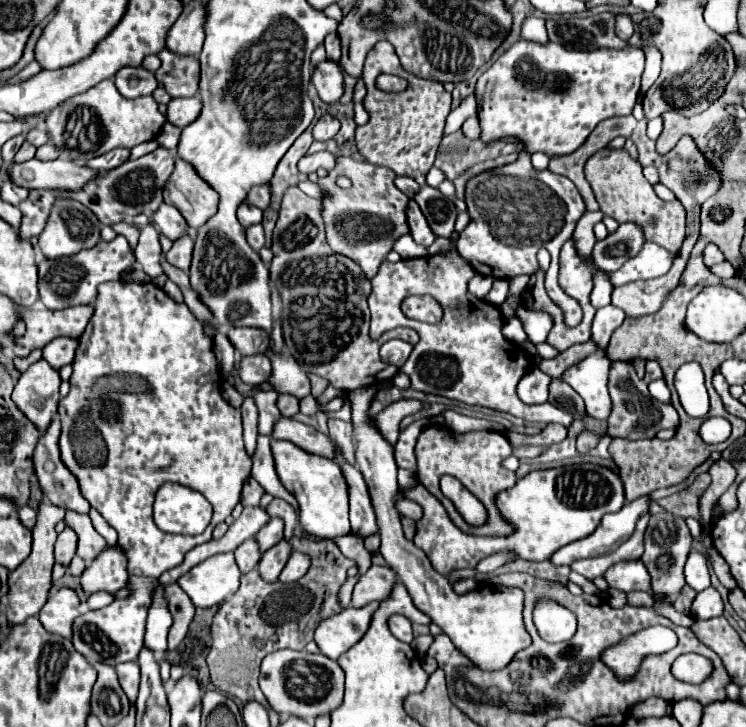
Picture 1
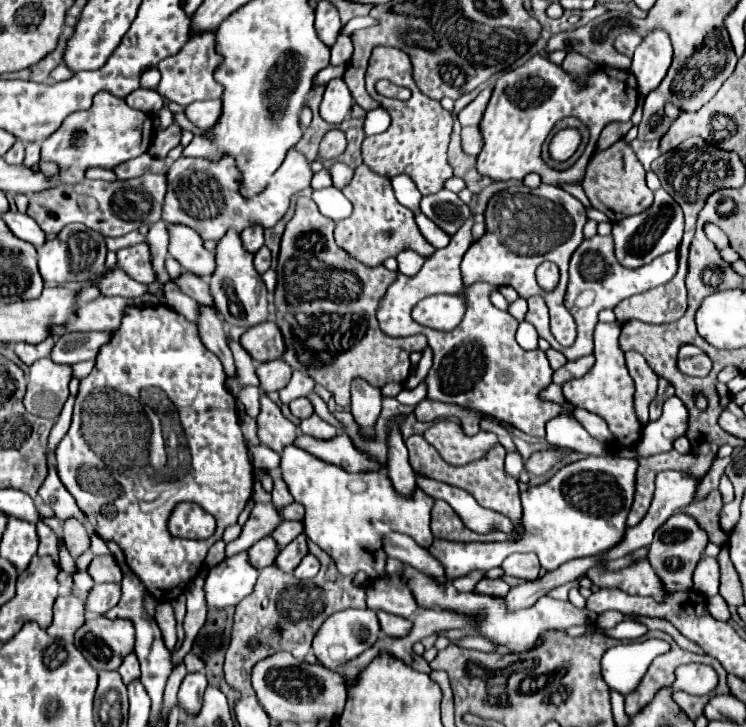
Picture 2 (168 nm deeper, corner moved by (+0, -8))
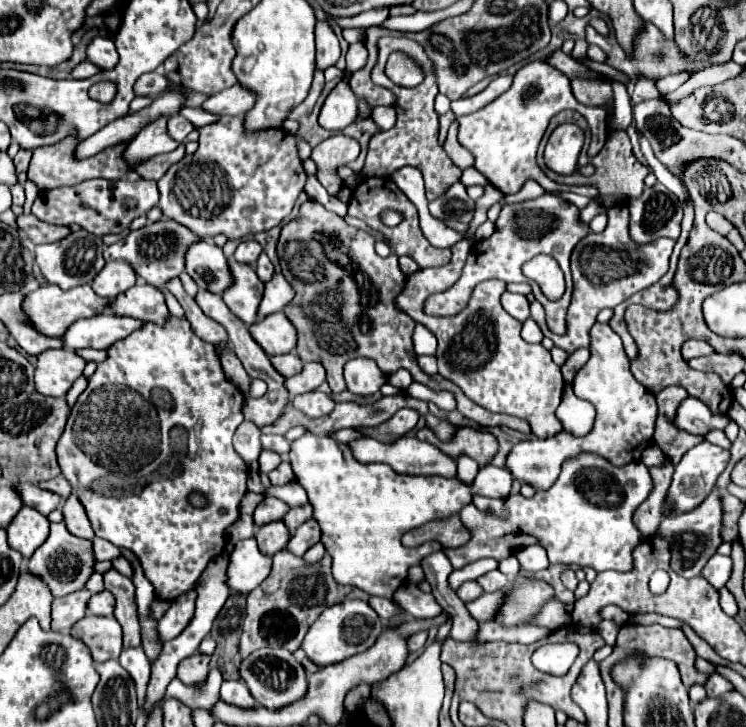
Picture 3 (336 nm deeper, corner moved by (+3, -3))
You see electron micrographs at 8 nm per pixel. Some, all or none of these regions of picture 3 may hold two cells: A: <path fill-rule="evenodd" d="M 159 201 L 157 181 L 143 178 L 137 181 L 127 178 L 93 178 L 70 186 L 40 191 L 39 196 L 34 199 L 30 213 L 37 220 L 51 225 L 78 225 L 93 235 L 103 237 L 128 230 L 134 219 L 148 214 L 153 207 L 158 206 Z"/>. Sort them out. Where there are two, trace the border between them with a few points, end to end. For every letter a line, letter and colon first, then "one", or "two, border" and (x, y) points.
A: one

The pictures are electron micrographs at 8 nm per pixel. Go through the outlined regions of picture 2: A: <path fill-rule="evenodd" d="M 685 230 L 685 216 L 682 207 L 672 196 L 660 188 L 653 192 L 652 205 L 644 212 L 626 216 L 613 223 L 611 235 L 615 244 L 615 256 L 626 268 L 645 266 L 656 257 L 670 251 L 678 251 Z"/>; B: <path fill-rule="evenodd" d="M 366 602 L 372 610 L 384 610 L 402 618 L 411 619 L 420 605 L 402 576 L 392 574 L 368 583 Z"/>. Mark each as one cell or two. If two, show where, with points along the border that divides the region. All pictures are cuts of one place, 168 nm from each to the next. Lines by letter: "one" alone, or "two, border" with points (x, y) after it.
A: one
B: one

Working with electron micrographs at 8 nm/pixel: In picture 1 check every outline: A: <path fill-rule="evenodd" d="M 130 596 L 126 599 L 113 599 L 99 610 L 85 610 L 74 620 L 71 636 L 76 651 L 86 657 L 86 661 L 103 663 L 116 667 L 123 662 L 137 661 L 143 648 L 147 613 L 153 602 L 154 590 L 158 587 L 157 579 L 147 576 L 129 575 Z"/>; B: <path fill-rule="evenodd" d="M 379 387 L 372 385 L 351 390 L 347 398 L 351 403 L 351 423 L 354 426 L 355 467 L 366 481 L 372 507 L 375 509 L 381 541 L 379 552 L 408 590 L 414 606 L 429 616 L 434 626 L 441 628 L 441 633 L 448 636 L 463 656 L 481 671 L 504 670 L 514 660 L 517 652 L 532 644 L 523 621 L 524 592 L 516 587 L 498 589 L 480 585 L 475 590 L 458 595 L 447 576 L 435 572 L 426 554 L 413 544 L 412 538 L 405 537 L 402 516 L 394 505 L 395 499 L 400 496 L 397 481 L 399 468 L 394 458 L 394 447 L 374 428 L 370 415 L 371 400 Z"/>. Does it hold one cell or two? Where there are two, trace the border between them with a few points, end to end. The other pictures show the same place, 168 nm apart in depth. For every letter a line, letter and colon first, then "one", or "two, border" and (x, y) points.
A: one
B: one

